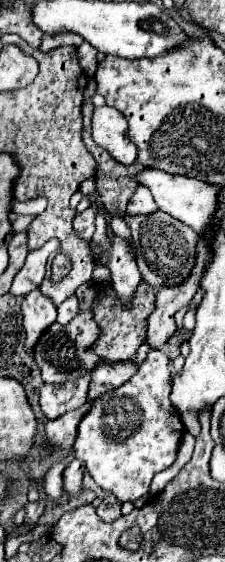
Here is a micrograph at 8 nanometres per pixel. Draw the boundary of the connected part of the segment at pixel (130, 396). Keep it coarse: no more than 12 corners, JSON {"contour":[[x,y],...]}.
{"contour":[[152,349],[92,401],[76,459],[122,503],[176,461],[184,423]]}

